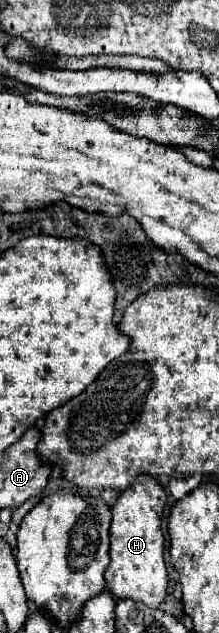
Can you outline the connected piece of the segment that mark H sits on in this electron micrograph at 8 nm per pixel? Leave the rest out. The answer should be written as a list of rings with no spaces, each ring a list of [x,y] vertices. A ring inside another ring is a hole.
[[[150,475],[134,479],[130,489],[122,491],[112,507],[110,527],[110,565],[104,573],[106,583],[116,599],[134,599],[150,609],[156,609],[168,589],[168,573],[164,563],[164,533],[162,513],[166,505],[164,487]]]

